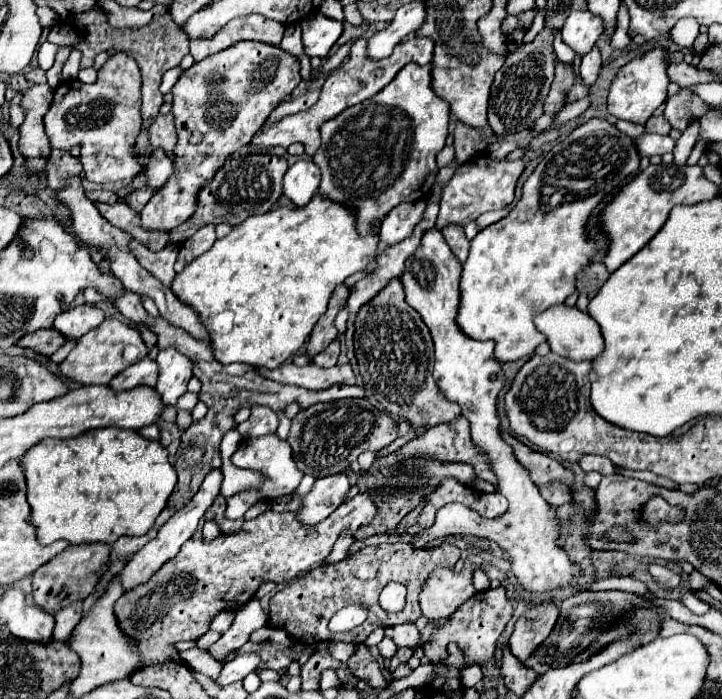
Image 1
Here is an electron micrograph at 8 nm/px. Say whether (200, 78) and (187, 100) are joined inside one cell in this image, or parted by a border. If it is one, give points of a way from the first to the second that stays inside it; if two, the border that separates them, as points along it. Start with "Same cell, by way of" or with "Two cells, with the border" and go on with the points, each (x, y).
Same cell, by way of (193, 89)

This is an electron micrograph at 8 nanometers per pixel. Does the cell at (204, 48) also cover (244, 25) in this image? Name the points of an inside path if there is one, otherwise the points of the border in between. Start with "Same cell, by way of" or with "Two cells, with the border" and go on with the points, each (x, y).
Same cell, by way of (209, 43)

